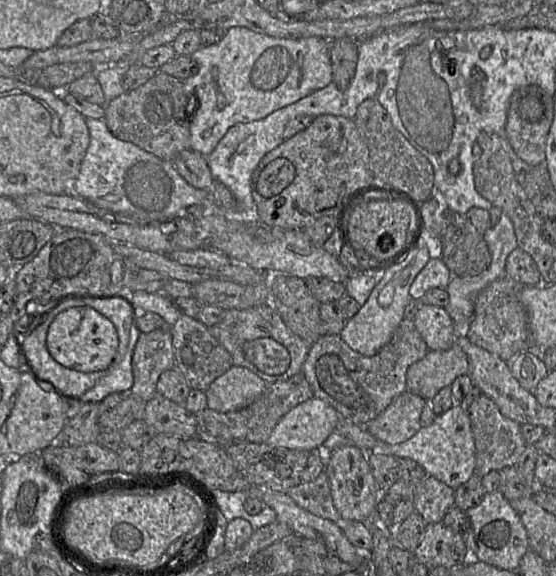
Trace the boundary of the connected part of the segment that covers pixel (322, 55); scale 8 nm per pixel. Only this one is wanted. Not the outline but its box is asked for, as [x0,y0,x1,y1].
[181,27,333,157]

